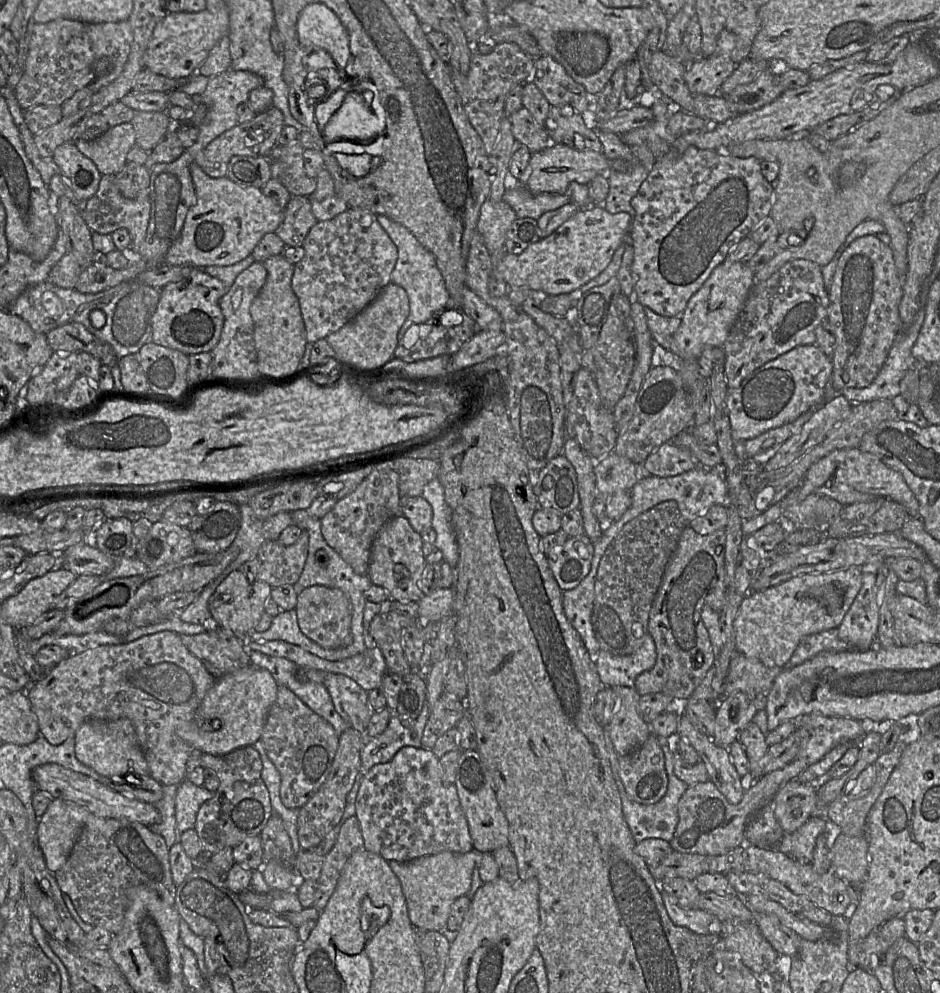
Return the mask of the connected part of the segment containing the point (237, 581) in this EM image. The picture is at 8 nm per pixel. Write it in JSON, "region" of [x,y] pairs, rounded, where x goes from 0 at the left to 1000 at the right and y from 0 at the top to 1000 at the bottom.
{"region":[[[255,574],[247,575],[230,592],[222,603],[221,612],[227,629],[245,635],[253,641],[261,641],[270,634],[279,618],[282,616],[282,607],[287,601],[289,591],[281,586],[265,584]]]}

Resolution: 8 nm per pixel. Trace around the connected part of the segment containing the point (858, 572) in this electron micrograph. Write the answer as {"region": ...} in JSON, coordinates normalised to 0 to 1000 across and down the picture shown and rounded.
{"region":[[[917,570],[849,579],[812,595],[797,596],[790,602],[781,625],[783,654],[795,662],[807,664],[817,672],[835,672],[852,645],[862,638],[891,632],[917,591]]]}

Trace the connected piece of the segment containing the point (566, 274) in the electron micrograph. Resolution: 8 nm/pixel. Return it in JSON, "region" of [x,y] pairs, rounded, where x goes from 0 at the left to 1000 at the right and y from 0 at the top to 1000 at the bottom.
{"region":[[[629,206],[628,208],[618,209],[615,213],[613,213],[606,221],[604,221],[601,225],[599,225],[590,234],[588,234],[585,238],[574,241],[570,245],[562,248],[555,255],[553,256],[544,256],[538,255],[531,263],[529,269],[524,271],[524,276],[529,280],[535,280],[535,282],[543,289],[552,289],[552,290],[564,290],[568,293],[578,293],[583,297],[595,297],[601,295],[607,295],[615,290],[619,289],[621,286],[635,279],[644,270],[648,267],[653,257],[655,251],[662,246],[665,242],[666,238],[670,236],[670,230],[672,228],[673,220],[667,213],[659,213],[659,215],[649,215],[647,213],[640,206]]]}

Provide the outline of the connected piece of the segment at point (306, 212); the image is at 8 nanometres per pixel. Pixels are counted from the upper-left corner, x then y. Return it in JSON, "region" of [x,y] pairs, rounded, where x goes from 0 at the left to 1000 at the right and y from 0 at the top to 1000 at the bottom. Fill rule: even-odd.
{"region":[[[311,197],[302,209],[302,221],[291,235],[304,247],[318,249],[337,223],[332,215],[330,199]]]}

